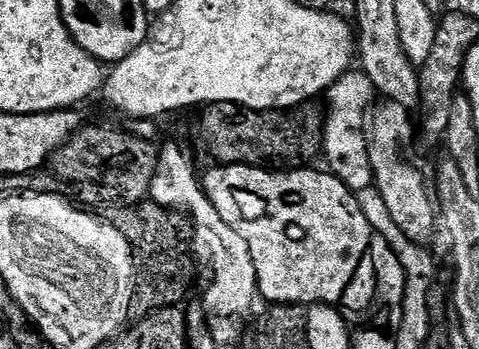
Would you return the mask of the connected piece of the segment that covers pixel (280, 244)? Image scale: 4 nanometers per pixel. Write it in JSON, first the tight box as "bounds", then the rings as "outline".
{"bounds":[202,164,370,301],"outline":[[[229,164],[227,166],[212,166],[208,173],[203,173],[202,183],[204,192],[214,202],[214,210],[222,214],[226,226],[230,230],[238,230],[242,238],[246,238],[246,246],[250,246],[250,258],[254,258],[256,271],[256,291],[265,301],[272,297],[272,284],[344,284],[348,276],[352,276],[352,264],[360,260],[360,252],[364,252],[364,244],[368,244],[368,227],[370,222],[366,214],[362,214],[362,206],[358,206],[356,193],[351,192],[344,183],[331,171],[315,172],[312,166],[305,166],[295,170],[269,170],[266,168],[252,168],[248,164]]]}

